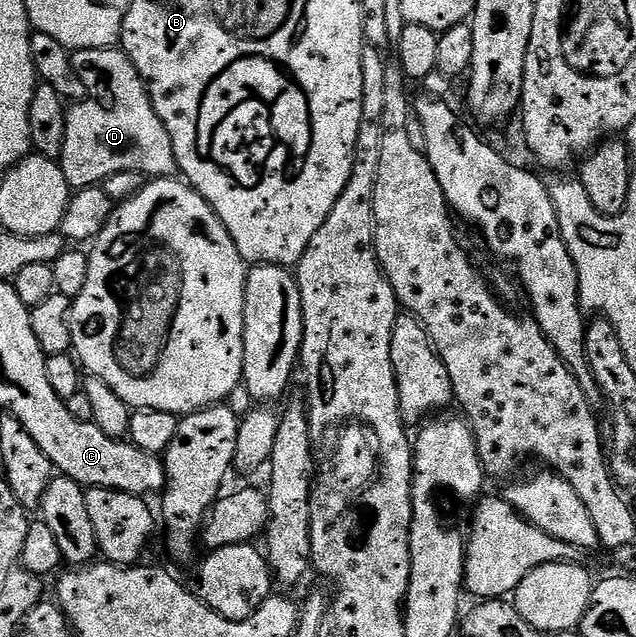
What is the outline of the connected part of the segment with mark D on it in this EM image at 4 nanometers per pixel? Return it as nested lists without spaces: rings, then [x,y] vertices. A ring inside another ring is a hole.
[[[122,49],[76,50],[71,59],[77,76],[85,84],[87,97],[78,99],[67,112],[65,148],[61,159],[67,183],[72,188],[98,186],[117,172],[141,172],[151,178],[172,177],[177,167],[171,137],[153,108],[143,77]]]

